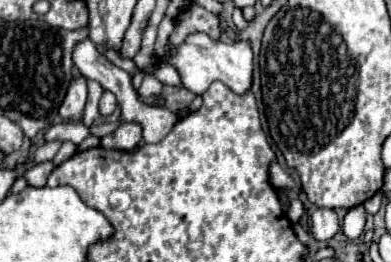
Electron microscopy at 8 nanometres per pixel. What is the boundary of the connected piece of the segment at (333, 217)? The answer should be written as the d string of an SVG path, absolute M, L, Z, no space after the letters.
M317 208L311 214L311 234L315 240L331 240L339 230L339 218L331 208Z

